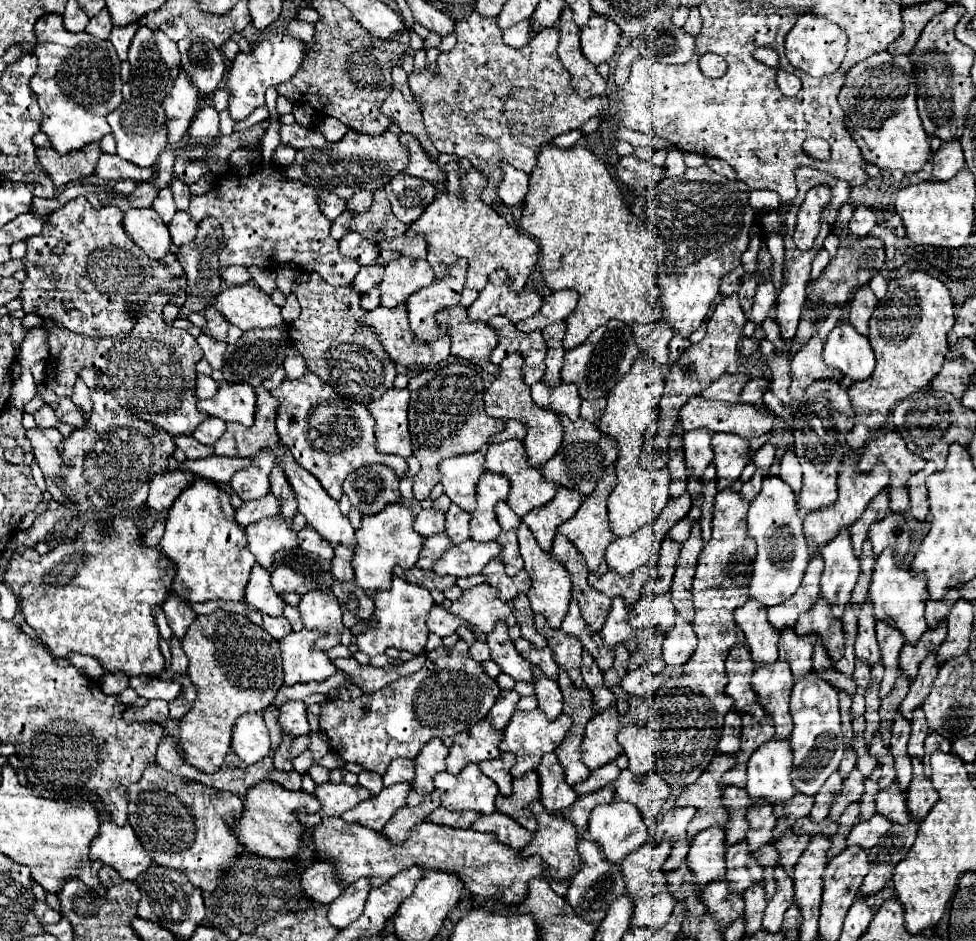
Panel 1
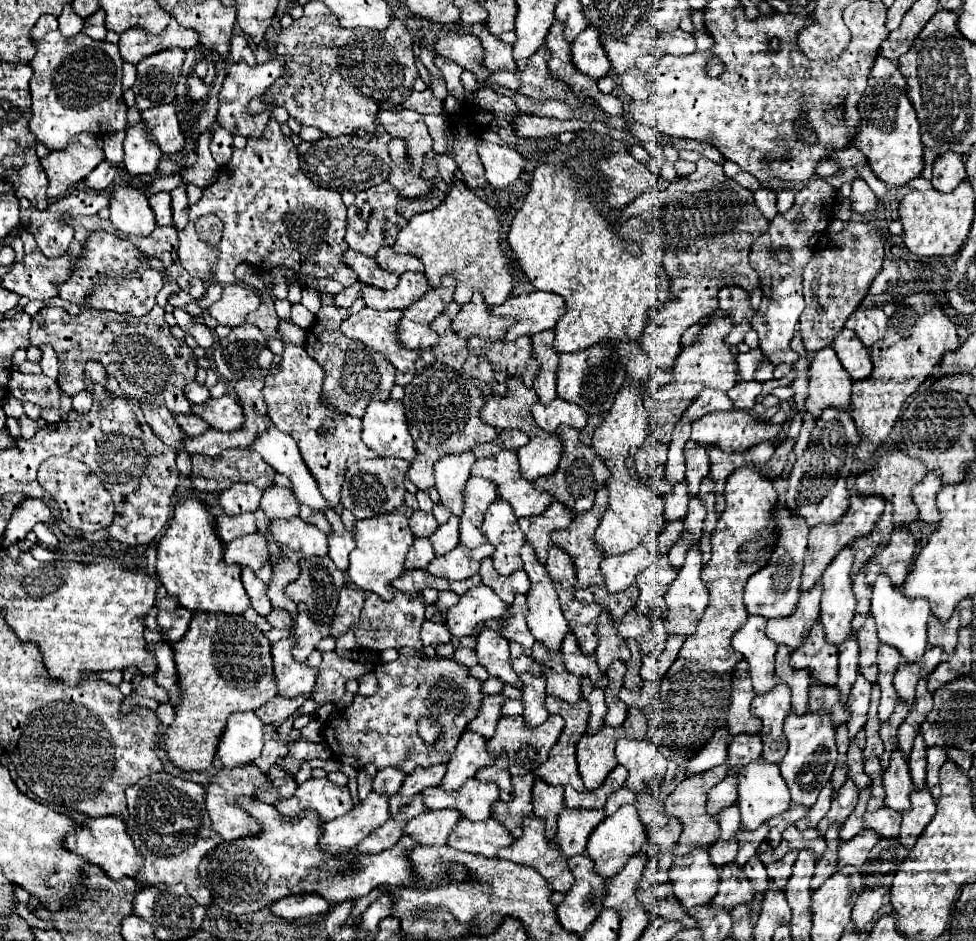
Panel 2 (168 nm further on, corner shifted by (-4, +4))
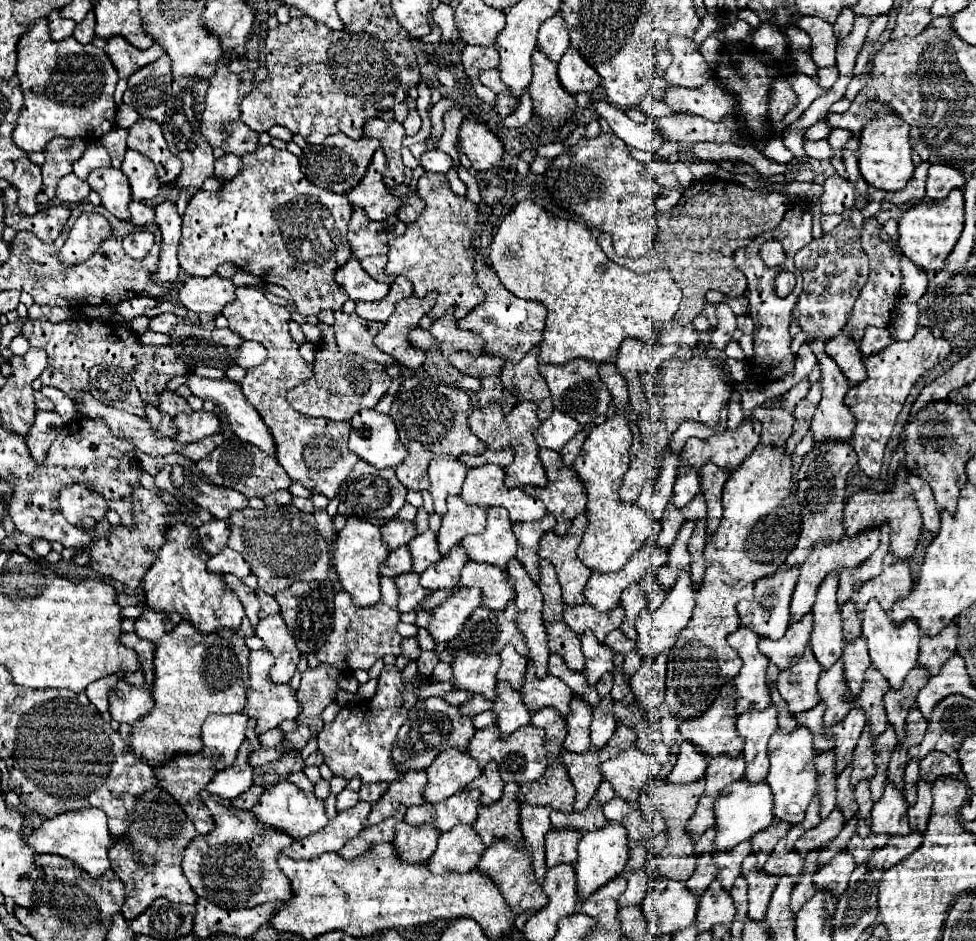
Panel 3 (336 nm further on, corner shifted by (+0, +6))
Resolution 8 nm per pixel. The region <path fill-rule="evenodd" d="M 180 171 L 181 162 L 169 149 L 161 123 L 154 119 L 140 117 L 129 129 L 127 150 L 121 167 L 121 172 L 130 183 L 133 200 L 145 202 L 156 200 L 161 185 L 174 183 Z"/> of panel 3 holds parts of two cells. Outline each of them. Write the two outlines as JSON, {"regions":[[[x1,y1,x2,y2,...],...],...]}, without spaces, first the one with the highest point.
{"regions":[[[140,117,129,129,127,148,138,150,150,158,161,185,176,181,181,171,181,162,169,149,161,123,154,119]],[[127,148,121,172,130,183,133,200,145,202,156,200,161,182,150,158,138,150]]]}

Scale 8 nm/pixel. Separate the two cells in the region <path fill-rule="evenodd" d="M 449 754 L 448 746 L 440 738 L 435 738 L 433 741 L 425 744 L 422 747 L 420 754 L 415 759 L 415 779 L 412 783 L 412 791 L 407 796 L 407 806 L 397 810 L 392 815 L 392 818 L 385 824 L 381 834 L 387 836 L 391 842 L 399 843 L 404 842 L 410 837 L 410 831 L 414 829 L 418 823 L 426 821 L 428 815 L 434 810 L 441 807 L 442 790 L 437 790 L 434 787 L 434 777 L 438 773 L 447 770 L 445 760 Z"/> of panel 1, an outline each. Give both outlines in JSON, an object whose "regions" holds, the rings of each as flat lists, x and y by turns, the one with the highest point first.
{"regions":[[[440,738,425,744,415,759,415,779,412,791,407,796,407,805,418,806,426,796,434,792,434,777,447,770,445,760,449,754,448,746]],[[435,789,426,796,422,804,418,806,404,806,392,815,392,818,385,824,381,834,387,836,391,842,404,842,410,837,410,831,418,823,426,821,428,815,441,807,442,790]]]}

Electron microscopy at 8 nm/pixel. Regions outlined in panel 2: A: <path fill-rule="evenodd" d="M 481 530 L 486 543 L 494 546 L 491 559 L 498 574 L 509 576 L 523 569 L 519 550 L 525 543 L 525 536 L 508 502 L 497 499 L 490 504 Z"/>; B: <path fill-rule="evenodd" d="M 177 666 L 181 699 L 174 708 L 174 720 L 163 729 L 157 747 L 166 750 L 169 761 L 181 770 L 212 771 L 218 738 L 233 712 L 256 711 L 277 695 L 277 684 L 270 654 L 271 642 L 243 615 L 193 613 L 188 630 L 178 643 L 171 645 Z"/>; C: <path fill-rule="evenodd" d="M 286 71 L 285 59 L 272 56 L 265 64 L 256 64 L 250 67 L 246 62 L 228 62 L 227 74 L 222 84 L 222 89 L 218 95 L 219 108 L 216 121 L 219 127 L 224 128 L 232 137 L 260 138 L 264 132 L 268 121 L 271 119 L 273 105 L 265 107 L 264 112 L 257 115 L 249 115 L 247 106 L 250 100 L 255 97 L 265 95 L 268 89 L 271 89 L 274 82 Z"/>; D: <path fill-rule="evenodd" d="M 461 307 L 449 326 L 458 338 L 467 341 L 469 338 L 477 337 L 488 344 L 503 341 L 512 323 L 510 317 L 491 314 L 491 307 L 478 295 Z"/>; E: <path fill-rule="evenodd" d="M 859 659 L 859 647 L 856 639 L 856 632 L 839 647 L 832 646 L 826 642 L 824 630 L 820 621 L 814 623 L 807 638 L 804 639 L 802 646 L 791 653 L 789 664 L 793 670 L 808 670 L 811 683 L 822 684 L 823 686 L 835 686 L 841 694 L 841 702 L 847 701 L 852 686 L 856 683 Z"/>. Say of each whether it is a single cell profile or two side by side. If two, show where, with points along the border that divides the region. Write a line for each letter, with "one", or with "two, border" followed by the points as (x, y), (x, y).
A: one
B: one
C: one
D: one
E: two, border (839, 647), (837, 651), (837, 680), (835, 686)

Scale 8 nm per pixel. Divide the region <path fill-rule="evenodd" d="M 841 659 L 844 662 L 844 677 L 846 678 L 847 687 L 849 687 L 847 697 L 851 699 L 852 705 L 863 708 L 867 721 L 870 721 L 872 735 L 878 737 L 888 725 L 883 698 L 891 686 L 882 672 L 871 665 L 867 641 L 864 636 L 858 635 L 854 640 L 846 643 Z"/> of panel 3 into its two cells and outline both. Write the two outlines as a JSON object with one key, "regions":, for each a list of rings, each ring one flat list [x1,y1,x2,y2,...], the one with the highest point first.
{"regions":[[[858,635,854,640,846,643,841,659,844,662,844,677,849,687,847,697,855,700,855,697,862,692,865,672,871,666,866,638]],[[873,665,868,667,864,676,862,692,851,700,852,705,863,708,867,721,870,721,872,735,878,737,887,728,888,719,884,707,884,695,891,688,886,677]]]}

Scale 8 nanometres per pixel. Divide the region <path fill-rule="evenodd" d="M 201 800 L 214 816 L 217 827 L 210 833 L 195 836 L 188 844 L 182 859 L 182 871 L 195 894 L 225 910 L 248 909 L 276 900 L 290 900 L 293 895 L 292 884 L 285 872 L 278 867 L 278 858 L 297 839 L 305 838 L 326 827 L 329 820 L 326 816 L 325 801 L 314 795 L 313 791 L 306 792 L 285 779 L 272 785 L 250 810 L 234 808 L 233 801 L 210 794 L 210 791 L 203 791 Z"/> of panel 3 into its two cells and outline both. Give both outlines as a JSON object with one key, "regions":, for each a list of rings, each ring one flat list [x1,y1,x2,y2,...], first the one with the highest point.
{"regions":[[[284,779,262,794,251,810,258,817,260,824,265,827,278,827,283,829,283,832,290,833,294,838,302,839,326,827,329,820,324,803,325,801,314,795,313,791,306,792]],[[203,791,201,800,214,816,217,827,210,833,195,836,182,859,182,871,195,894,225,910,290,900,292,884,278,867,278,858,297,838,278,827,265,827,251,809,234,808,233,801,210,791]]]}

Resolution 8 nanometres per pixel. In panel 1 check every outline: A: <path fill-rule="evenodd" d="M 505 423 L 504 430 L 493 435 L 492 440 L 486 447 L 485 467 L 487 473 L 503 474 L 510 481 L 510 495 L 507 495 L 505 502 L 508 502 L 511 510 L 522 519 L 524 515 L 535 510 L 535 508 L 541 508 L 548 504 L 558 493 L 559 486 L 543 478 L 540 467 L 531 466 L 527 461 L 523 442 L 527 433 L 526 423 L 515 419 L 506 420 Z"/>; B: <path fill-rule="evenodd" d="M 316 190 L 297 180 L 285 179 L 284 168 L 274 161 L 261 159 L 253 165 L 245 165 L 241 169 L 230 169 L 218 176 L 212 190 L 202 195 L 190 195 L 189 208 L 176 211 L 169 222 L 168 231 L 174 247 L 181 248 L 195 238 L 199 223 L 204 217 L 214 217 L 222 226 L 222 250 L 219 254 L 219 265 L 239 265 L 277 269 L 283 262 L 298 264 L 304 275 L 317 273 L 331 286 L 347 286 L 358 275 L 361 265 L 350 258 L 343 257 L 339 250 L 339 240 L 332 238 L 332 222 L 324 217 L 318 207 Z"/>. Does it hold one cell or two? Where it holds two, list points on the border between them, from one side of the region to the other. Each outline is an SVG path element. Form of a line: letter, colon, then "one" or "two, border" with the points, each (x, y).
A: two, border (491, 441), (499, 442), (511, 438), (517, 438), (522, 441)
B: one

